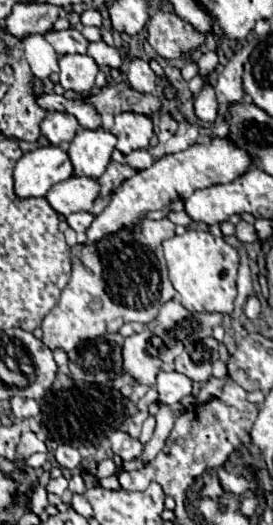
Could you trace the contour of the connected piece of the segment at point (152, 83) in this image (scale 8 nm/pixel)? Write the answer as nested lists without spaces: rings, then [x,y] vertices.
[[[134,57],[130,61],[130,69],[128,69],[128,81],[130,87],[140,91],[140,93],[152,93],[156,91],[156,73],[150,69],[148,61]]]

